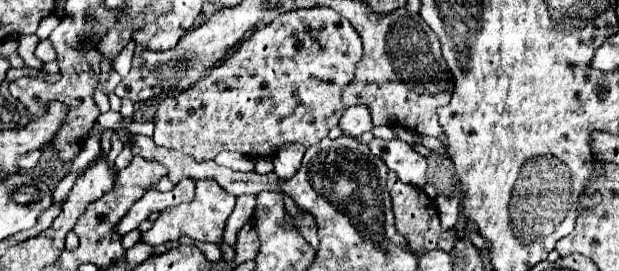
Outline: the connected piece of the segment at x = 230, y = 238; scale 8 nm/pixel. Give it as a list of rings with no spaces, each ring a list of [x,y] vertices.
[[[239,196],[237,198],[235,210],[233,210],[233,214],[229,216],[229,220],[225,224],[225,236],[223,236],[223,240],[227,244],[233,244],[235,246],[237,232],[243,228],[243,224],[247,220],[251,220],[253,210],[255,210],[255,196]]]

